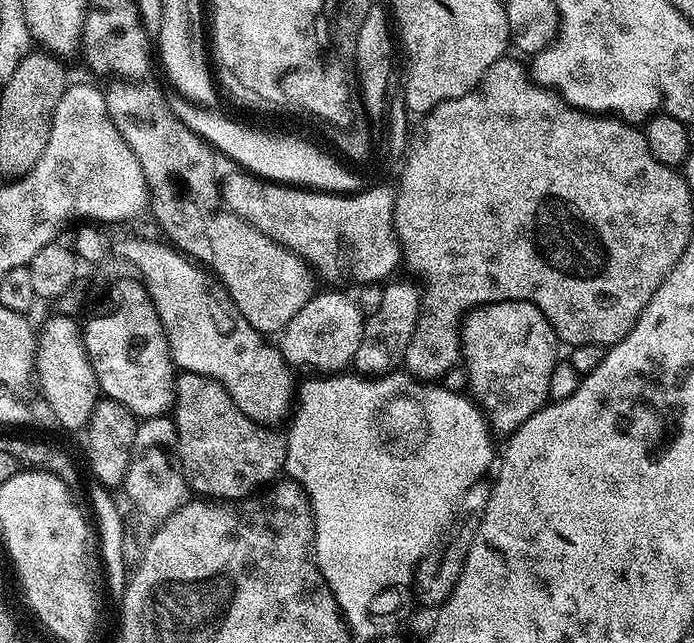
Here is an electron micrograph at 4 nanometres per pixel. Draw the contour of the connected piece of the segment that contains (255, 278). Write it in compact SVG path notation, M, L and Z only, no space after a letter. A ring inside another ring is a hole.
M120 82L116 85L113 85L114 87L111 91L105 91L104 92L104 101L106 102L106 106L108 107L108 112L110 115L112 115L112 121L114 122L114 126L118 126L118 130L122 134L122 138L126 138L126 142L130 146L130 150L134 150L134 158L138 158L138 166L142 166L142 174L144 177L148 180L148 193L150 195L150 216L153 216L154 219L156 219L156 224L158 227L161 228L162 231L164 231L163 239L167 241L167 243L171 244L173 248L176 249L177 252L184 253L185 256L193 259L196 261L197 264L203 266L207 271L211 272L213 276L216 277L217 280L219 280L220 285L230 294L230 298L236 303L238 306L238 310L242 314L242 318L246 318L246 322L250 322L250 326L254 330L258 330L259 332L265 333L265 334L279 334L283 332L284 327L290 322L290 318L294 318L294 314L298 314L298 310L302 310L302 306L306 306L306 302L310 302L310 298L312 296L315 296L318 291L318 285L316 285L316 278L318 278L317 273L314 271L314 268L312 264L310 264L308 261L304 260L303 257L298 255L296 252L290 251L286 246L282 246L275 240L274 238L270 238L263 232L262 230L258 230L256 228L256 225L251 224L250 222L246 222L244 219L241 218L238 214L234 214L231 212L228 207L225 206L224 198L222 195L222 188L221 185L218 183L218 176L216 180L216 160L218 161L218 156L215 151L201 138L198 134L194 134L194 130L190 130L190 126L186 126L186 122L182 122L176 115L174 114L174 110L172 109L172 105L170 103L169 97L164 97L164 92L160 88L155 88L154 85L148 84L149 82Z

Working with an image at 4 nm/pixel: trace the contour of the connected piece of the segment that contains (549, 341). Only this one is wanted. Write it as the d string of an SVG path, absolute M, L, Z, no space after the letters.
M507 300L497 304L484 304L475 308L464 318L460 329L460 350L462 353L462 368L468 371L468 384L471 395L480 405L489 425L497 433L511 434L515 432L526 418L539 412L549 403L550 373L558 362L556 356L556 331L550 326L546 314L538 310L530 302L521 300Z

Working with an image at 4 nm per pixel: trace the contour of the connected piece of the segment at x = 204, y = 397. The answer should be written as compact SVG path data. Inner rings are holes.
M180 372L170 415L176 423L176 459L193 493L213 500L243 500L284 472L287 435L242 414L214 378Z

